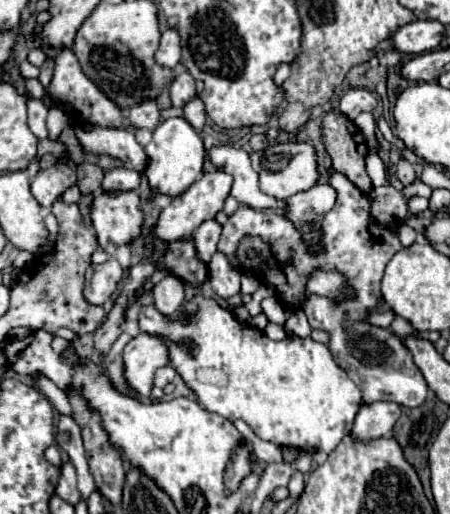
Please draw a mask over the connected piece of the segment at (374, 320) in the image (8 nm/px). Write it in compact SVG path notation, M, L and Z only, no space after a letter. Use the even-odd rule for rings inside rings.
M391 310L386 313L372 312L365 321L374 326L388 328L395 316L396 315Z

